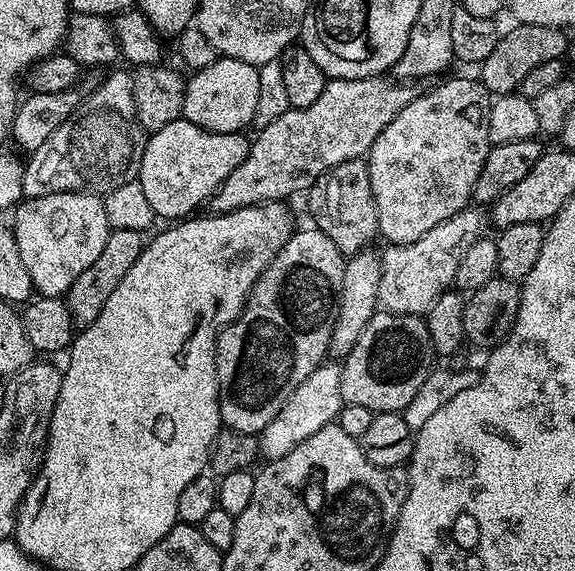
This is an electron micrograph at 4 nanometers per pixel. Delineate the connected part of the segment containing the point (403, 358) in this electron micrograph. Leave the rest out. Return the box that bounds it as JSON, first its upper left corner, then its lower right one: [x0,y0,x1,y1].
[340,312,435,414]

